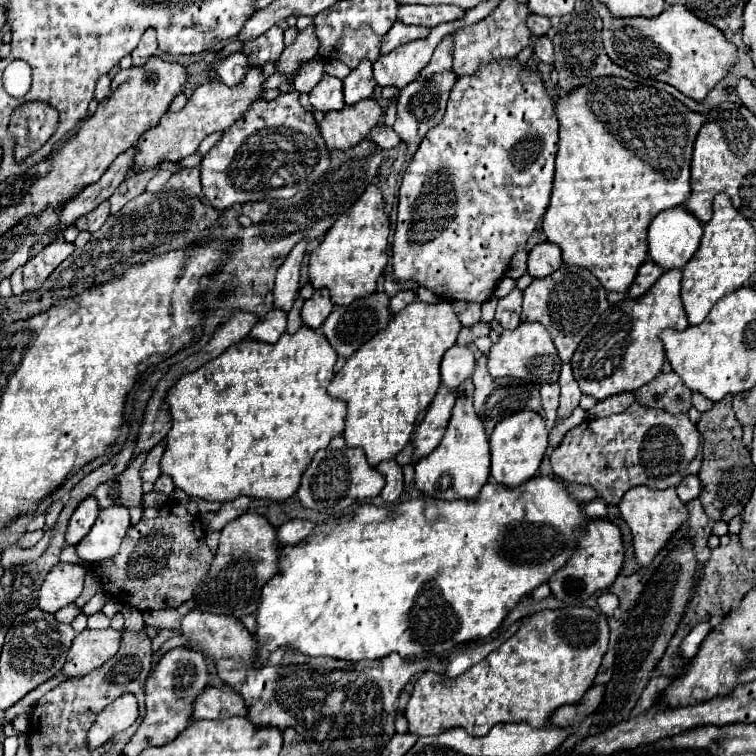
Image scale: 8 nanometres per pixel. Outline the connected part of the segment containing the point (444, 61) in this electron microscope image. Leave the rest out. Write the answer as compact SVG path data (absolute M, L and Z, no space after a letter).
M453 34L445 36L439 46L435 48L435 54L429 62L429 66L421 72L421 76L429 78L431 74L439 74L445 70L451 70L451 62L453 62Z

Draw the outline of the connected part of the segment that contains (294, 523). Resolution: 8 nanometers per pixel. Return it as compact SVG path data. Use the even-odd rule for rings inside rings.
M289 520L277 530L279 546L295 546L303 542L313 530L313 524L307 520Z

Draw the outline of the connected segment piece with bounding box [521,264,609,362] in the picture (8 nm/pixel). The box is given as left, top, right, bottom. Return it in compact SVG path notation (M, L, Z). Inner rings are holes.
M563 264L557 272L553 272L547 278L537 278L527 286L523 292L523 322L541 322L559 352L559 358L563 362L569 362L575 348L579 346L581 338L595 326L599 316L609 308L607 292L605 288L595 280L595 276L579 266L567 266Z

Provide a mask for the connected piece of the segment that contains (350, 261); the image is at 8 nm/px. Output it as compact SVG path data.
M369 186L365 194L339 218L325 234L323 242L309 256L309 282L317 288L327 288L331 302L347 306L357 298L375 292L377 280L389 260L389 218L383 212L385 202L377 186Z

